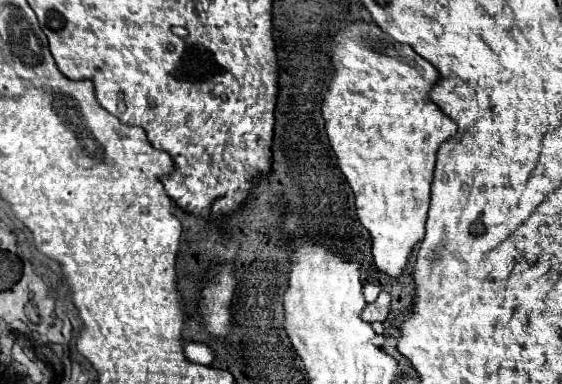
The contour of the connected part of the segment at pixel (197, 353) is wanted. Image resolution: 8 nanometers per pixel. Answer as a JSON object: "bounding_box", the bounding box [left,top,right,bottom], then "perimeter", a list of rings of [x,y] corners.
{"bounding_box":[185,343,213,365],"perimeter":[[[185,343],[185,355],[187,355],[187,361],[199,363],[199,365],[209,365],[213,361],[213,351],[203,343]]]}

